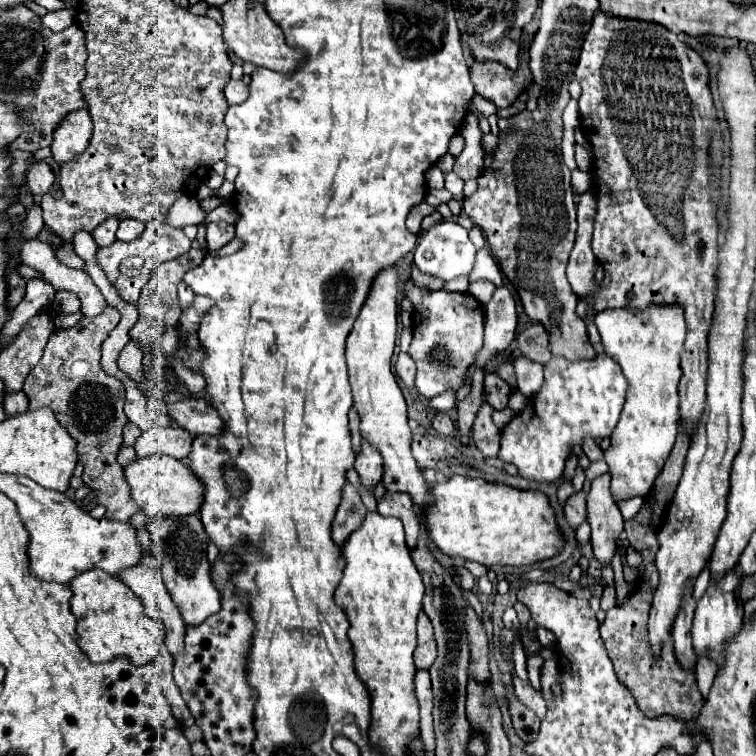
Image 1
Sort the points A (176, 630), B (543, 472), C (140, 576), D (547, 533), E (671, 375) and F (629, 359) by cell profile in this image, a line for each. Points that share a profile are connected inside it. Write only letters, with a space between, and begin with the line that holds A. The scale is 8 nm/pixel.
A C
B
D
E F

